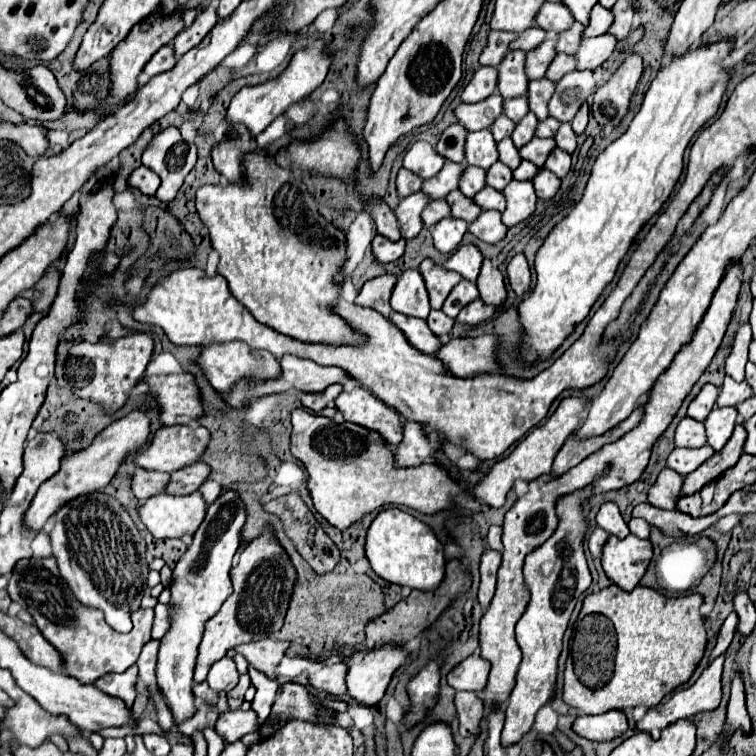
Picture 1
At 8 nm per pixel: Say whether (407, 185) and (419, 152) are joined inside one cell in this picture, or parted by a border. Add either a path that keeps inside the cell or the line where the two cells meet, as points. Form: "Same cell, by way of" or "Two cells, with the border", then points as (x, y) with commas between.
Two cells, with the border (403, 167), (406, 168), (406, 171), (415, 172), (417, 176), (420, 176), (420, 179), (424, 180)

